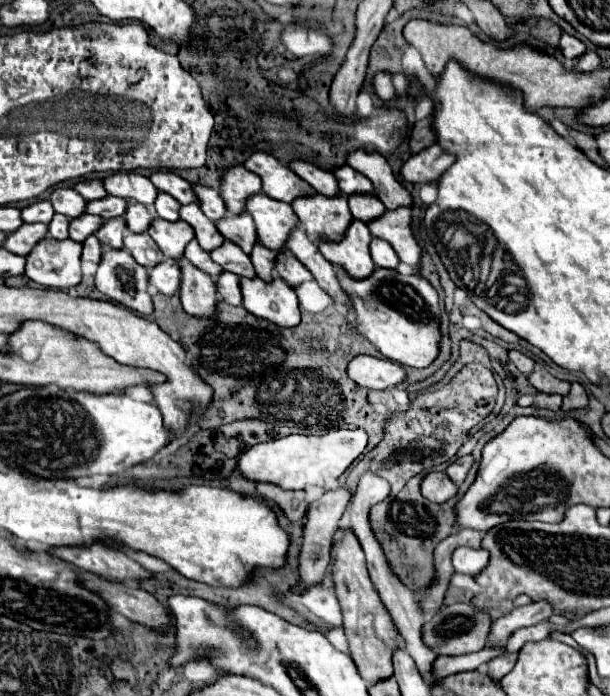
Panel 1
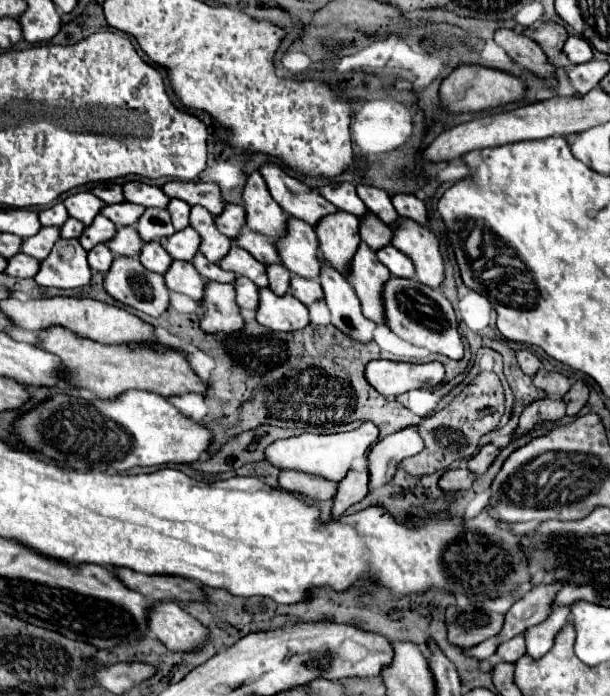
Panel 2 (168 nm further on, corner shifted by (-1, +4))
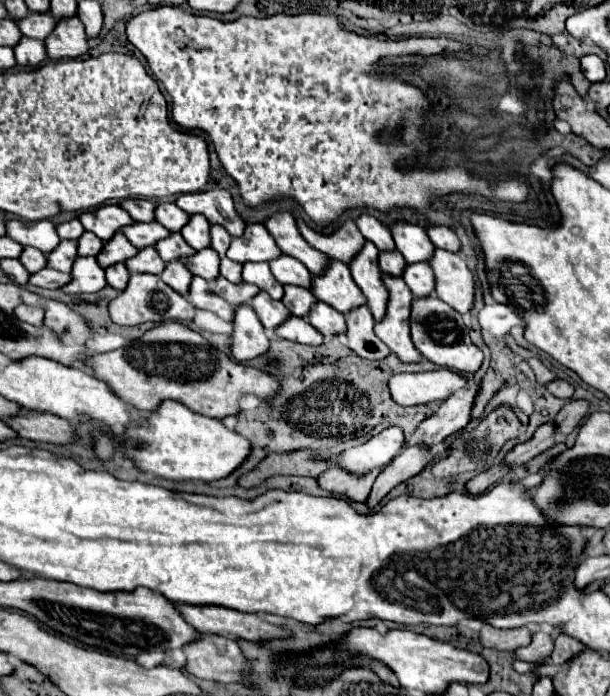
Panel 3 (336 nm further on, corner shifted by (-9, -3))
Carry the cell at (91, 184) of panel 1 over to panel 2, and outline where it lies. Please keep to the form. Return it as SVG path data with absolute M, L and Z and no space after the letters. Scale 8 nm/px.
M98 184L98 186L90 188L90 192L92 192L94 196L98 196L100 200L104 200L106 204L124 202L124 196L122 196L122 186L120 186L120 184Z

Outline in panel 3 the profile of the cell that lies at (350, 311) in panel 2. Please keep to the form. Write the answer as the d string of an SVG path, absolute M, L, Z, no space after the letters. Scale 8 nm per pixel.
M358 307L346 313L346 323L348 323L348 347L370 361L380 361L384 359L390 349L374 335L374 317L370 315L368 307Z

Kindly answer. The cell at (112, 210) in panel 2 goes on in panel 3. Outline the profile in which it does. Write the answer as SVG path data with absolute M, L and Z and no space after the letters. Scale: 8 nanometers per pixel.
M154 221L154 223L134 223L130 227L124 227L122 233L138 249L154 247L158 241L170 237L170 231L166 231L166 227L162 227L158 221Z

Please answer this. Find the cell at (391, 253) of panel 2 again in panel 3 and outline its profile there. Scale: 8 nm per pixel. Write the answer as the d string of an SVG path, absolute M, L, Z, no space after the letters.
M428 263L408 265L402 279L414 293L414 297L428 297L434 291L434 271Z

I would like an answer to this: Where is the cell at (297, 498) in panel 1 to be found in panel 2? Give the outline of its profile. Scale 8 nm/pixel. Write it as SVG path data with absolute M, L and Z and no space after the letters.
M282 470L278 476L278 486L286 492L292 494L302 494L314 502L330 500L334 496L334 482L302 474L302 472L292 472L292 470Z

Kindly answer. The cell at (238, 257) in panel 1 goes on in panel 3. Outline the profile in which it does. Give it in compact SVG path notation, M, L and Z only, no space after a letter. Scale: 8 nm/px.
M246 263L242 277L246 283L258 285L262 291L266 291L276 301L280 301L284 295L284 287L274 279L268 263Z

